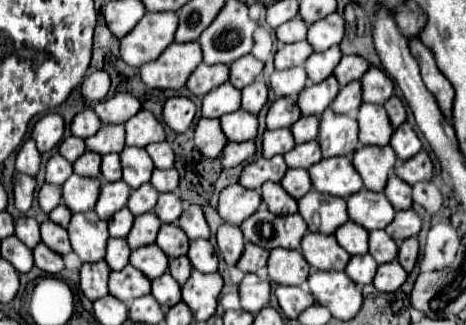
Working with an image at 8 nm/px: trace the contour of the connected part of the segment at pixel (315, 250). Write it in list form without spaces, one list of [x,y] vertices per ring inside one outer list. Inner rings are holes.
[[[305,233],[301,239],[301,253],[305,261],[313,269],[321,271],[331,271],[331,269],[345,269],[349,261],[349,253],[337,245],[337,239],[333,235],[323,235],[323,233]]]

